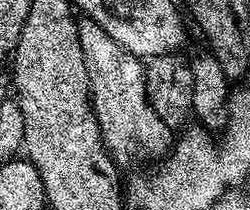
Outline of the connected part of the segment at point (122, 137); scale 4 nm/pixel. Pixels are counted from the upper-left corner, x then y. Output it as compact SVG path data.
M82 17L77 28L102 145L117 164L129 162L132 158L164 159L171 149L171 130L153 111L149 97L145 95L145 66L142 59L111 40L111 36L107 36L107 32L103 32L103 28L99 28L99 24L90 18Z

